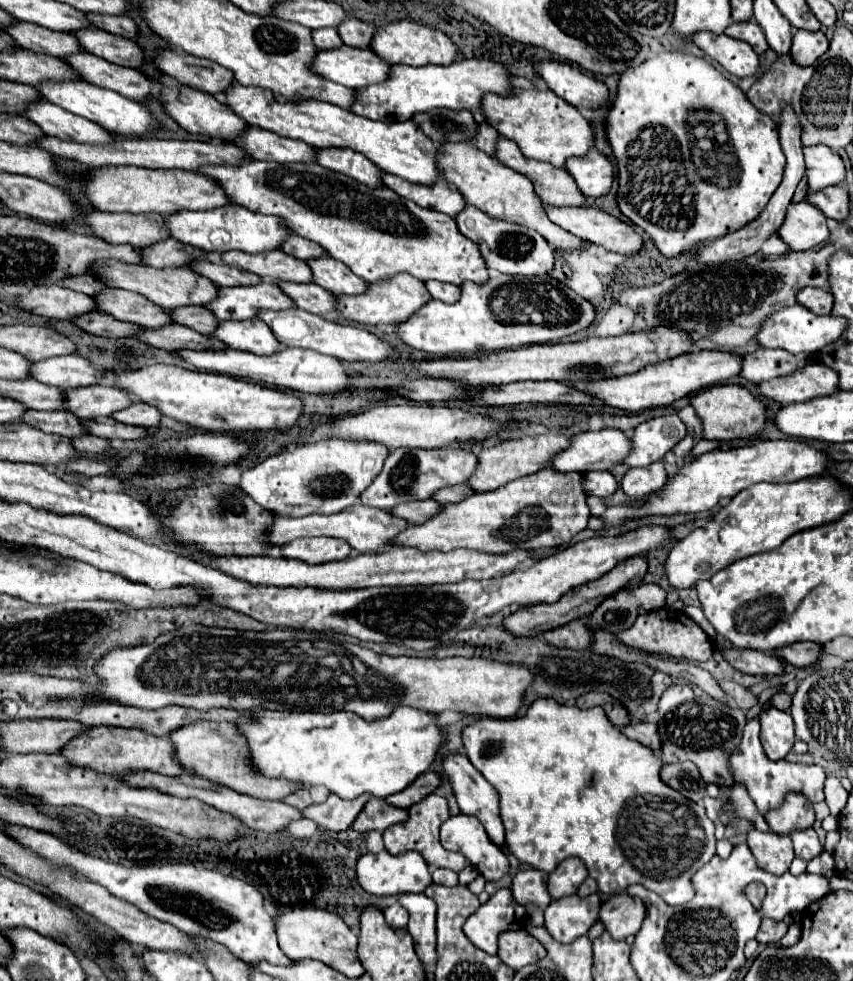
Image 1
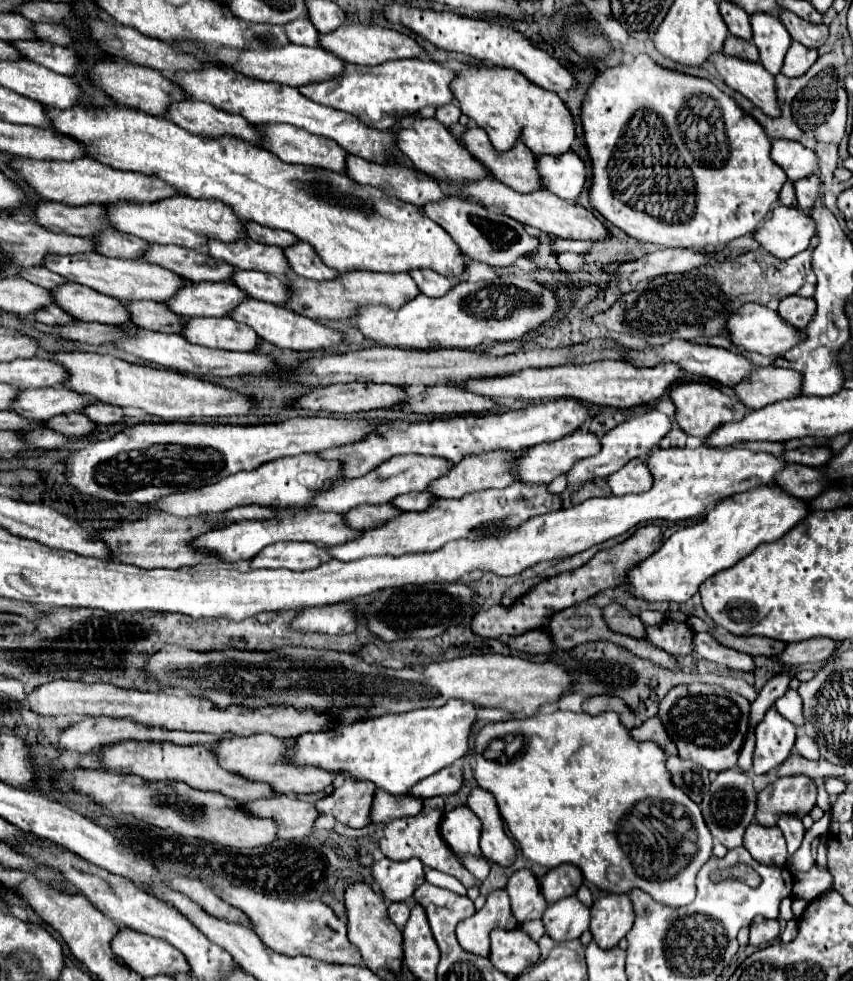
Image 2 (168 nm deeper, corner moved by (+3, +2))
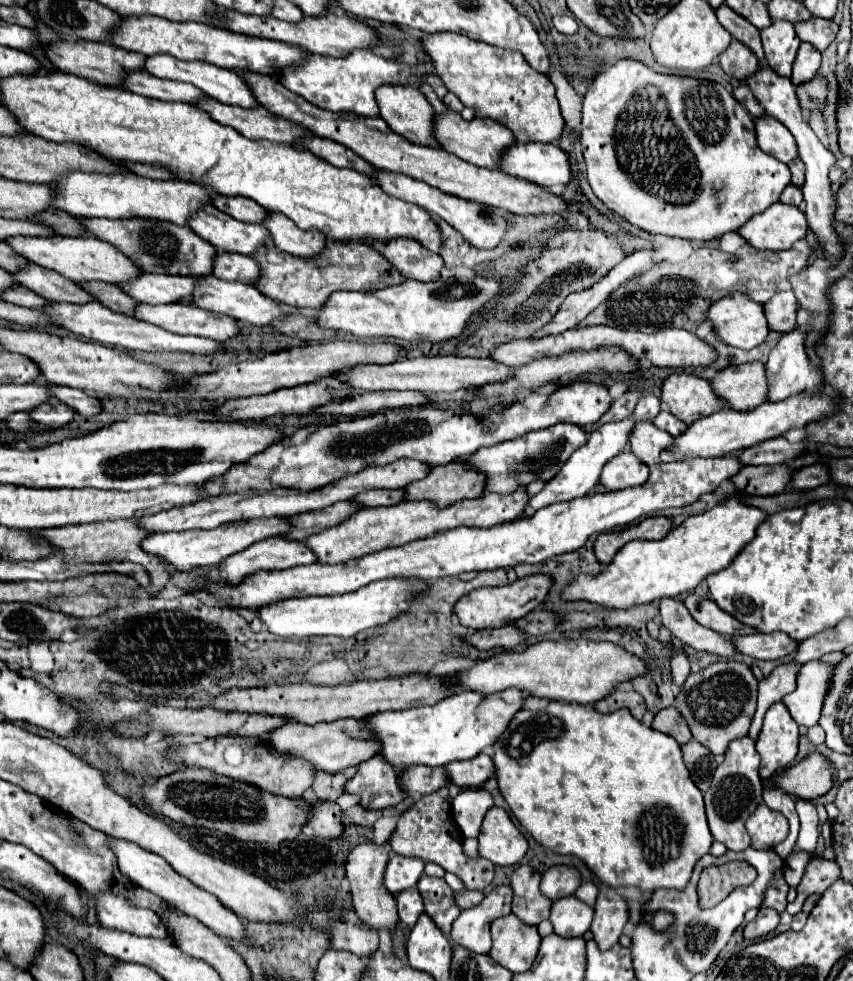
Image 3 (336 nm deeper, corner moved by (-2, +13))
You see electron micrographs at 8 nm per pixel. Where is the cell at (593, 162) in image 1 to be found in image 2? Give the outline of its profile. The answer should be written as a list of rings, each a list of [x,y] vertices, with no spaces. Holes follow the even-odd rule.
[[[572,151],[562,155],[536,157],[536,169],[542,187],[560,199],[574,201],[584,187],[586,167],[582,159]]]

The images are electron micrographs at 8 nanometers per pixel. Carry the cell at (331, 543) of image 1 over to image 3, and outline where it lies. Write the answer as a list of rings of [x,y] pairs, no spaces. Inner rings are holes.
[[[283,536],[265,538],[229,556],[225,564],[219,566],[219,580],[239,584],[245,576],[255,574],[257,570],[283,570],[301,564],[313,564],[315,560],[315,552],[311,552],[305,542],[283,540]]]

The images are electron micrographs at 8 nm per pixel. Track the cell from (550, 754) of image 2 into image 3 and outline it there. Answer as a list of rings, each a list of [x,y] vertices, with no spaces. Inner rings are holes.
[[[549,702],[547,708],[543,710],[519,710],[503,736],[493,744],[495,754],[493,754],[493,764],[495,764],[495,776],[499,784],[499,792],[503,794],[505,802],[509,804],[511,812],[519,820],[519,824],[545,848],[549,848],[555,854],[573,854],[579,860],[583,860],[589,870],[607,886],[611,888],[623,888],[623,886],[637,886],[641,892],[653,892],[657,888],[673,888],[673,890],[683,890],[687,886],[687,880],[691,878],[693,866],[699,862],[703,854],[709,852],[713,840],[711,840],[711,830],[707,828],[707,818],[705,818],[705,806],[703,806],[703,796],[701,790],[693,784],[689,770],[685,768],[681,760],[681,748],[679,744],[667,736],[661,734],[649,726],[643,726],[639,720],[627,712],[627,708],[621,708],[611,714],[601,714],[593,710],[591,706],[581,706],[581,704],[561,704],[561,702]]]

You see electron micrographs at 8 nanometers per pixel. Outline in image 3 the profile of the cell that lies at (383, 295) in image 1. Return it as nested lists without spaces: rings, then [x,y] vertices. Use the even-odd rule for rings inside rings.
[[[327,242],[327,248],[319,260],[303,260],[297,256],[287,256],[285,252],[277,252],[273,244],[263,246],[255,252],[255,260],[261,268],[261,278],[257,280],[257,290],[265,296],[279,300],[281,304],[295,308],[321,308],[327,302],[331,292],[339,290],[361,290],[373,292],[383,286],[401,284],[407,280],[391,262],[385,260],[373,246],[361,242]]]

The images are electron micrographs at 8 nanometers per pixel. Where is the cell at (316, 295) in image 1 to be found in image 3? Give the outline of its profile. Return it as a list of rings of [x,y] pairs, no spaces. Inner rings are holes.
[[[221,252],[215,256],[213,274],[227,282],[245,282],[245,284],[255,284],[255,280],[259,280],[261,276],[255,258],[231,252]]]

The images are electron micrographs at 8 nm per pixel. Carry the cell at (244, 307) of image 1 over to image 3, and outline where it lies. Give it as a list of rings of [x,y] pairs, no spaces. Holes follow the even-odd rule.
[[[141,274],[135,280],[119,284],[119,288],[143,304],[191,304],[191,292],[197,280],[197,276]]]

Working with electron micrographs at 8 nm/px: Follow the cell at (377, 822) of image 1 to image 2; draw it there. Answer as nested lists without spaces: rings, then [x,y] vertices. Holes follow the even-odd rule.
[[[376,791],[372,805],[372,823],[386,823],[392,819],[418,815],[422,809],[422,799],[412,793],[390,795],[388,791]]]

